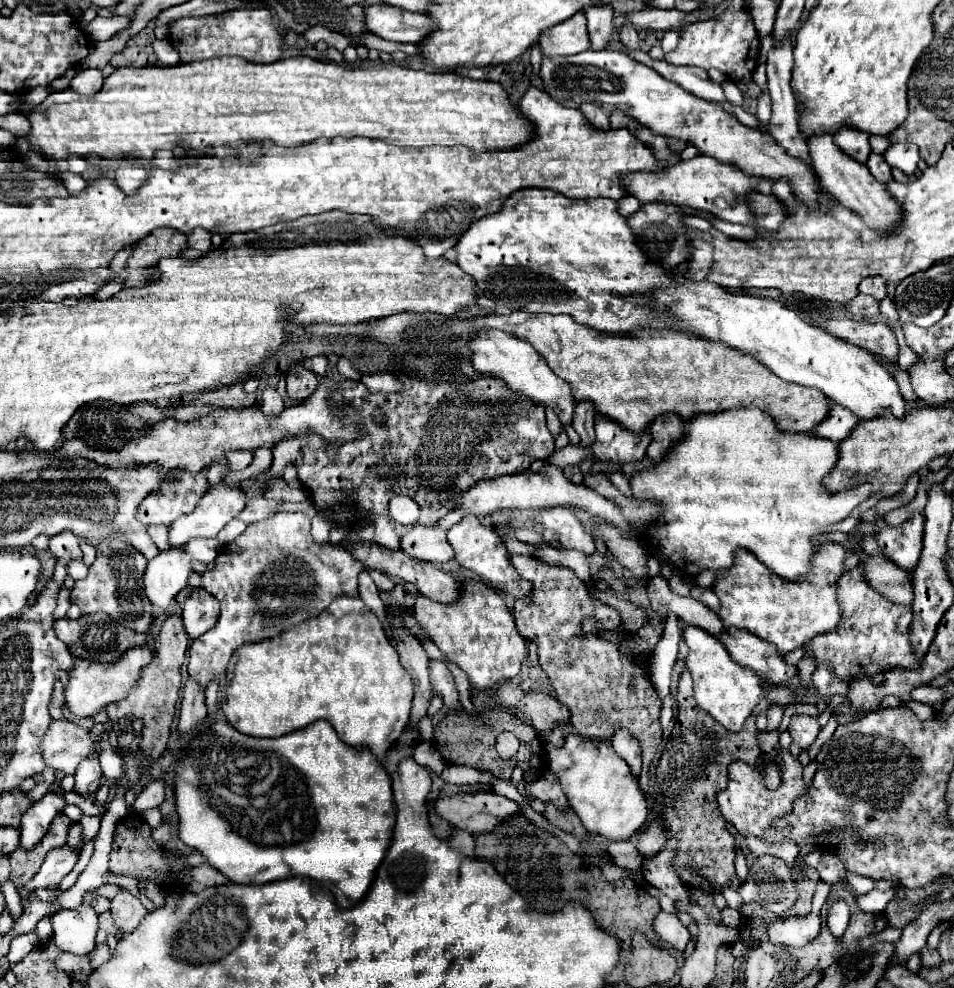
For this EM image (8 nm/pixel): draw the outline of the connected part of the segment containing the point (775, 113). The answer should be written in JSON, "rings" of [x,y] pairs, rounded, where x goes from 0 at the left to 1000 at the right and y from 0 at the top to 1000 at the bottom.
{"rings":[[[824,40],[824,45],[813,45],[809,47],[809,51],[805,53],[805,61],[803,61],[803,73],[805,73],[805,91],[807,91],[807,99],[809,99],[809,117],[805,121],[805,134],[811,138],[811,142],[816,146],[820,146],[824,150],[824,154],[832,160],[839,160],[843,164],[849,166],[849,156],[847,156],[847,146],[841,140],[839,132],[836,132],[836,113],[834,113],[834,99],[832,93],[828,89],[828,73],[830,73],[830,40]]]}

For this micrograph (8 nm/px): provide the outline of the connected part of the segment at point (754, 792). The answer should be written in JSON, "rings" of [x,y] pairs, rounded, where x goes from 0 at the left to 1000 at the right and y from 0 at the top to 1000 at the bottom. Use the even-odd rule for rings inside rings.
{"rings":[[[811,759],[809,761],[809,767],[820,767],[820,773],[816,773],[818,777],[818,783],[820,783],[820,794],[816,800],[805,800],[801,798],[799,794],[799,785],[801,785],[801,771],[797,777],[788,777],[784,773],[765,773],[763,781],[765,781],[765,791],[763,791],[763,798],[759,802],[753,804],[753,814],[755,814],[755,822],[757,826],[767,832],[771,836],[771,840],[776,844],[790,844],[795,848],[803,848],[803,850],[816,850],[820,848],[818,842],[811,842],[807,838],[807,832],[811,828],[818,828],[818,826],[824,826],[828,824],[830,820],[830,812],[841,806],[845,800],[847,800],[847,794],[841,789],[841,773],[824,759]]]}

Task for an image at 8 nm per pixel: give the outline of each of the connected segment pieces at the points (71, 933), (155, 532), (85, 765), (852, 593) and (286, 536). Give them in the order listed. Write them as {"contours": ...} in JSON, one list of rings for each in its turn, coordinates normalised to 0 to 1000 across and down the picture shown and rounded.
{"contours":[[[[84,915],[78,921],[63,921],[55,929],[57,955],[73,966],[92,968],[101,957],[103,925],[96,917]]],[[[157,532],[157,534],[155,534],[155,540],[159,543],[159,547],[164,549],[164,553],[166,553],[168,557],[180,555],[180,553],[178,553],[178,547],[176,547],[176,532]]],[[[86,769],[86,773],[82,775],[80,783],[80,794],[78,794],[78,800],[86,806],[90,804],[99,804],[105,796],[105,789],[107,789],[107,777],[105,777],[105,771],[103,769]]],[[[904,575],[885,579],[878,585],[878,611],[883,613],[883,628],[878,636],[855,644],[845,652],[845,660],[853,660],[855,670],[870,670],[876,684],[916,684],[935,676],[958,678],[964,668],[958,664],[952,634],[956,630],[954,613],[937,611],[925,605],[906,587]]],[[[291,518],[287,524],[279,524],[279,526],[273,526],[273,528],[268,528],[268,530],[262,530],[262,532],[256,536],[256,540],[252,540],[245,549],[241,549],[241,551],[237,551],[237,553],[231,555],[231,561],[229,561],[229,565],[224,567],[224,573],[212,581],[212,595],[214,595],[216,599],[220,599],[220,601],[231,609],[231,626],[229,626],[229,630],[226,630],[226,634],[224,634],[222,638],[218,638],[216,642],[212,642],[210,646],[205,646],[205,648],[201,650],[201,654],[199,654],[197,682],[199,682],[203,688],[208,688],[212,694],[218,694],[218,690],[220,690],[222,686],[235,686],[237,672],[239,672],[243,660],[245,660],[247,656],[252,656],[254,652],[273,650],[273,648],[291,644],[294,640],[302,638],[304,634],[310,634],[310,632],[314,632],[314,630],[319,630],[319,628],[325,628],[325,626],[329,626],[329,623],[333,623],[352,603],[375,603],[375,581],[377,581],[377,579],[390,579],[390,577],[384,575],[379,569],[375,569],[363,555],[358,555],[356,551],[348,551],[348,549],[344,549],[344,551],[331,551],[331,549],[327,547],[327,543],[325,543],[325,524],[323,524],[321,520],[317,520],[317,518]]]]}

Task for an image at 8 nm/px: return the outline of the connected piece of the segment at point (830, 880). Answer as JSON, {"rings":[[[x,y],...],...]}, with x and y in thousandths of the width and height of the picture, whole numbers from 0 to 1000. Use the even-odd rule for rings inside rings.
{"rings":[[[853,862],[853,864],[847,864],[843,866],[843,872],[847,877],[853,877],[860,885],[860,891],[864,891],[866,895],[876,895],[878,891],[885,889],[885,874],[881,872],[881,868],[876,868],[876,864],[870,864],[870,862]]]}

